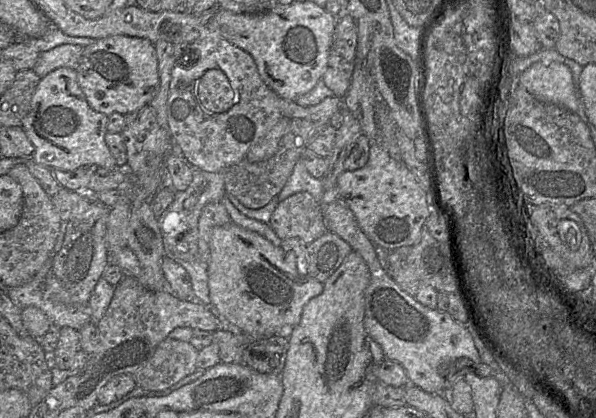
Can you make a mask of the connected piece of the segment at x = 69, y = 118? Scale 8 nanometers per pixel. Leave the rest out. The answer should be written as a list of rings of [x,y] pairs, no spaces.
[[[60,67],[41,78],[33,94],[30,109],[22,122],[28,139],[34,146],[33,160],[51,170],[74,171],[84,165],[118,168],[106,141],[108,116],[94,110],[79,86],[76,69]]]

